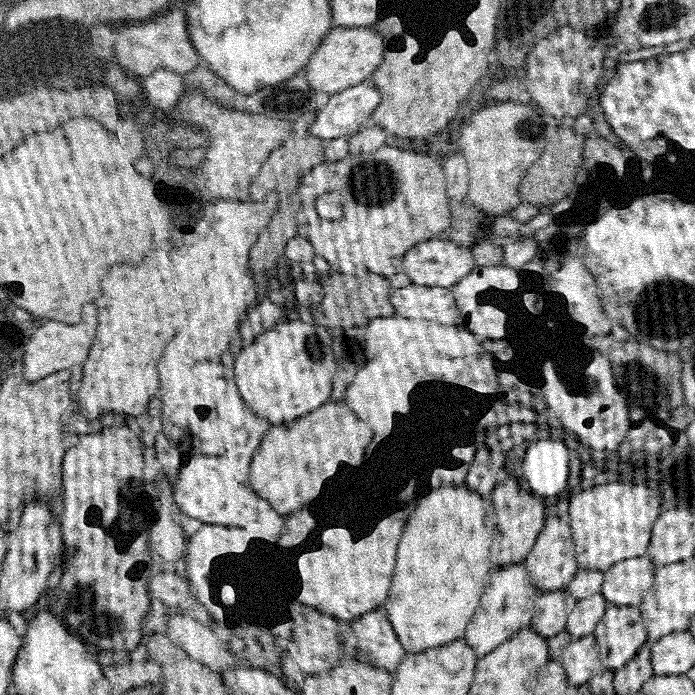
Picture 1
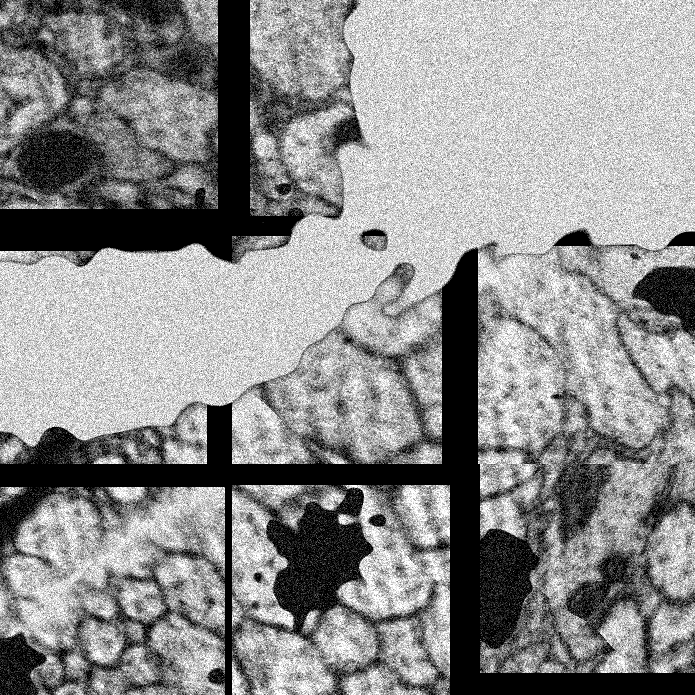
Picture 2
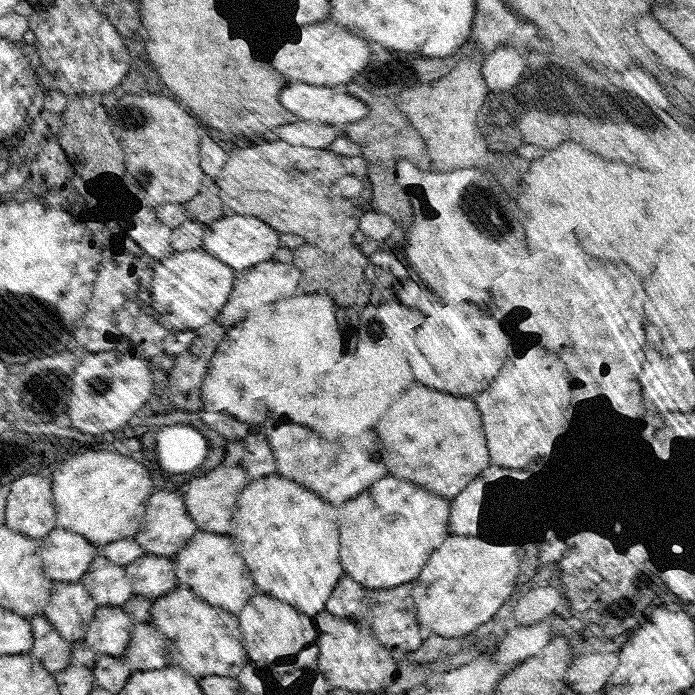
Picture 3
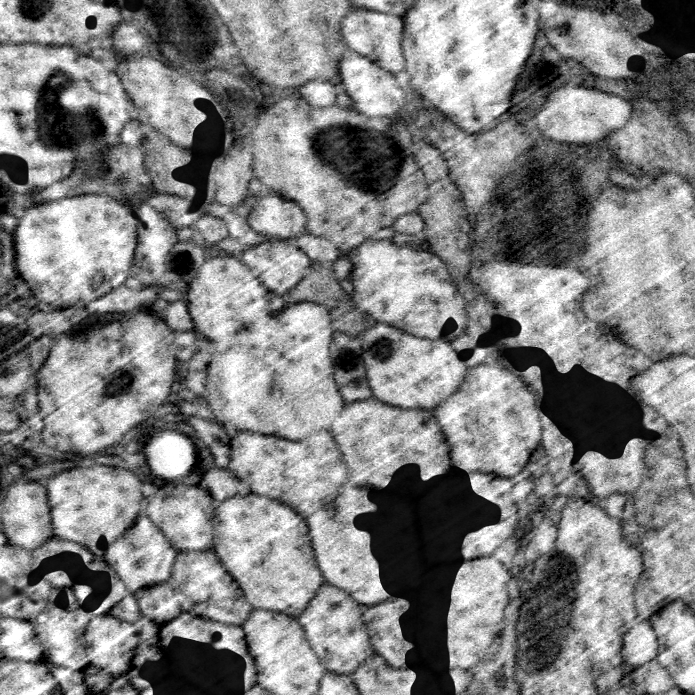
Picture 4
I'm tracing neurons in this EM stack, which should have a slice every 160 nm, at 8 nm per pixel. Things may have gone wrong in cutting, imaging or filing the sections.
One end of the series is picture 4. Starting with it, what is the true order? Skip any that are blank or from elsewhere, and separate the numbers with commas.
4, 2, 1, 3

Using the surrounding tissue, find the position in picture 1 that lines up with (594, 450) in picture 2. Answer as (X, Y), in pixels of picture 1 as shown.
(132, 444)

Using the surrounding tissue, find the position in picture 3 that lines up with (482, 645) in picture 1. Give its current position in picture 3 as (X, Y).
(237, 601)

